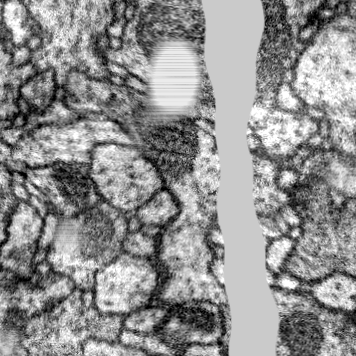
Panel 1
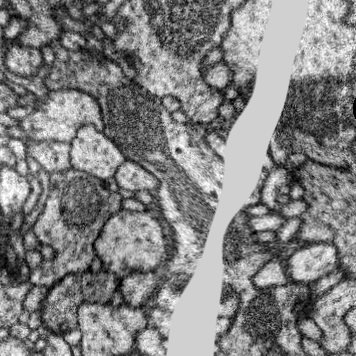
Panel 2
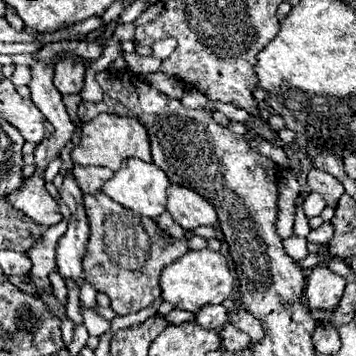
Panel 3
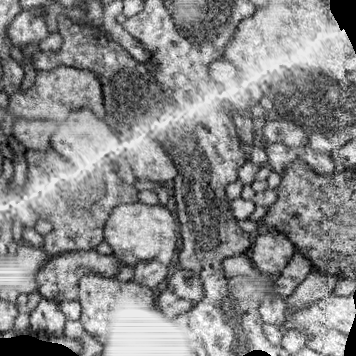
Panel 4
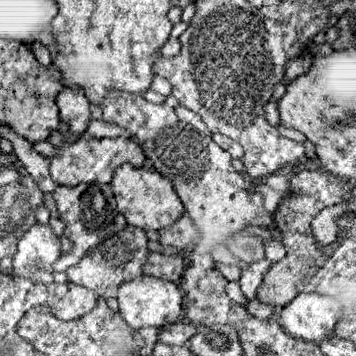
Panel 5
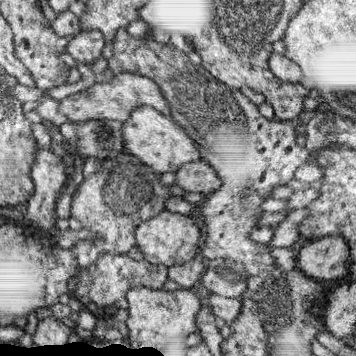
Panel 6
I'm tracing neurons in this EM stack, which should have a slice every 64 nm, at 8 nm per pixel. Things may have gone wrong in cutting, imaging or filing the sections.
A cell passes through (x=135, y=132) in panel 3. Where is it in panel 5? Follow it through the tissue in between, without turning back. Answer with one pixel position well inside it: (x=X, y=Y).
(x=92, y=159)

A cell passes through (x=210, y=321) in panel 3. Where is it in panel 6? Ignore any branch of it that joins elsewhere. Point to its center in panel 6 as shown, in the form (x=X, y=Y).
(x=186, y=275)

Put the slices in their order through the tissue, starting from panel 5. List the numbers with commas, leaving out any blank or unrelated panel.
5, 1, 6, 2, 4, 3

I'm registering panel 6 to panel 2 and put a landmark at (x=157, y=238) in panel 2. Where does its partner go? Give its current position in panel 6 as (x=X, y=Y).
(x=201, y=233)

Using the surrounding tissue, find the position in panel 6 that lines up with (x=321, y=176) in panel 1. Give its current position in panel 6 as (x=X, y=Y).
(x=329, y=131)

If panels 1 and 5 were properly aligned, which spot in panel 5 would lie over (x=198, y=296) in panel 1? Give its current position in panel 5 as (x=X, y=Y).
(x=219, y=317)

